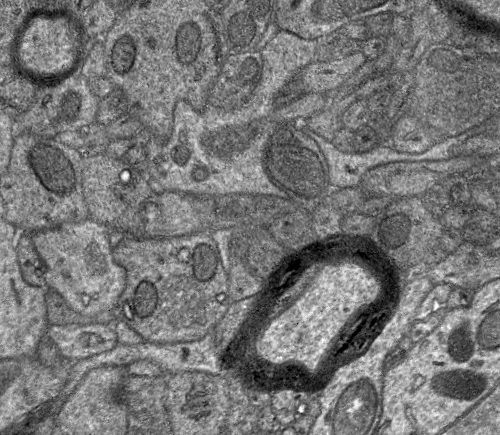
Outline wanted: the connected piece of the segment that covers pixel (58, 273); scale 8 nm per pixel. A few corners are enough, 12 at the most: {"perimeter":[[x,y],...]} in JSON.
{"perimeter":[[88,218],[31,234],[46,288],[114,311],[126,270]]}

